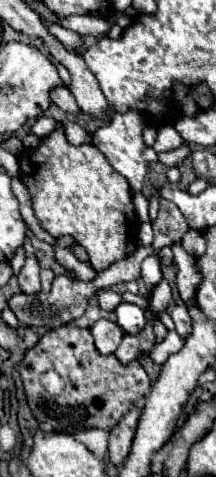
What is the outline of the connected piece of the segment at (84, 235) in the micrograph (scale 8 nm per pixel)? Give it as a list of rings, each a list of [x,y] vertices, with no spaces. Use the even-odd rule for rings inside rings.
[[[59,125],[35,149],[23,149],[17,159],[21,175],[31,173],[31,177],[19,179],[29,189],[33,211],[41,227],[53,237],[73,237],[87,251],[91,267],[103,271],[137,249],[139,219],[135,215],[129,183],[113,171],[97,147],[71,145],[63,125]]]

